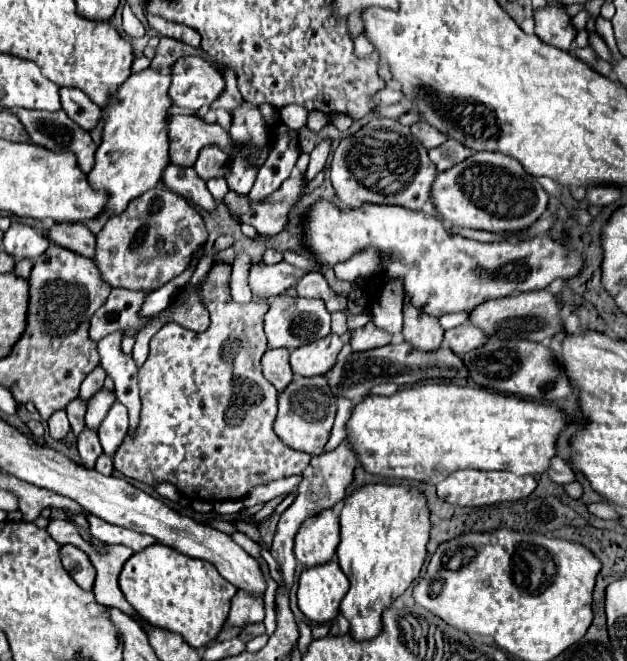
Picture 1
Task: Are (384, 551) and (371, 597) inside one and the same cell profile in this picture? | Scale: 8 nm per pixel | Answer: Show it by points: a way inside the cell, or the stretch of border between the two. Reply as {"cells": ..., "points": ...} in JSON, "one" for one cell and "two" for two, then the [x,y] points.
{"cells":"one","points":[[374,593]]}

